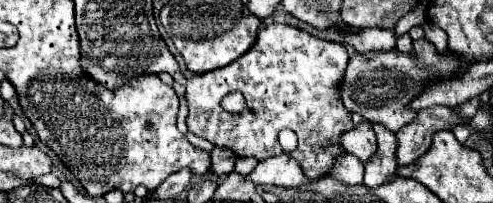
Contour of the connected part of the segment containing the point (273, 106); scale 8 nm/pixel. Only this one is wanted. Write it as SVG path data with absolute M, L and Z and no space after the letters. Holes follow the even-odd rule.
M267 25L259 31L257 43L249 53L241 55L237 63L229 63L229 67L205 75L193 75L187 81L187 127L191 133L217 147L231 149L239 157L255 159L281 155L283 149L277 141L277 133L289 127L299 139L297 149L289 155L301 165L303 173L315 181L327 175L337 157L345 153L341 135L353 129L351 111L341 107L341 95L337 95L347 61L349 55L341 43L317 39L289 25ZM233 91L245 97L245 109L241 113L227 113L221 109L221 99Z

